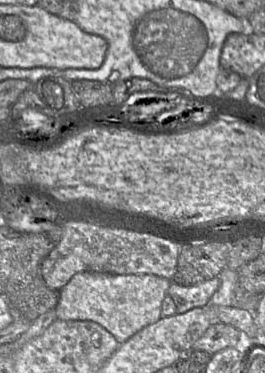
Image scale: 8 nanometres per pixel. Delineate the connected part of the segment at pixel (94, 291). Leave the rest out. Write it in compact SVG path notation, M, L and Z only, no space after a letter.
M79 272L59 290L59 300L55 307L56 319L96 322L122 344L142 328L162 318L162 302L171 283L171 279L154 274Z

